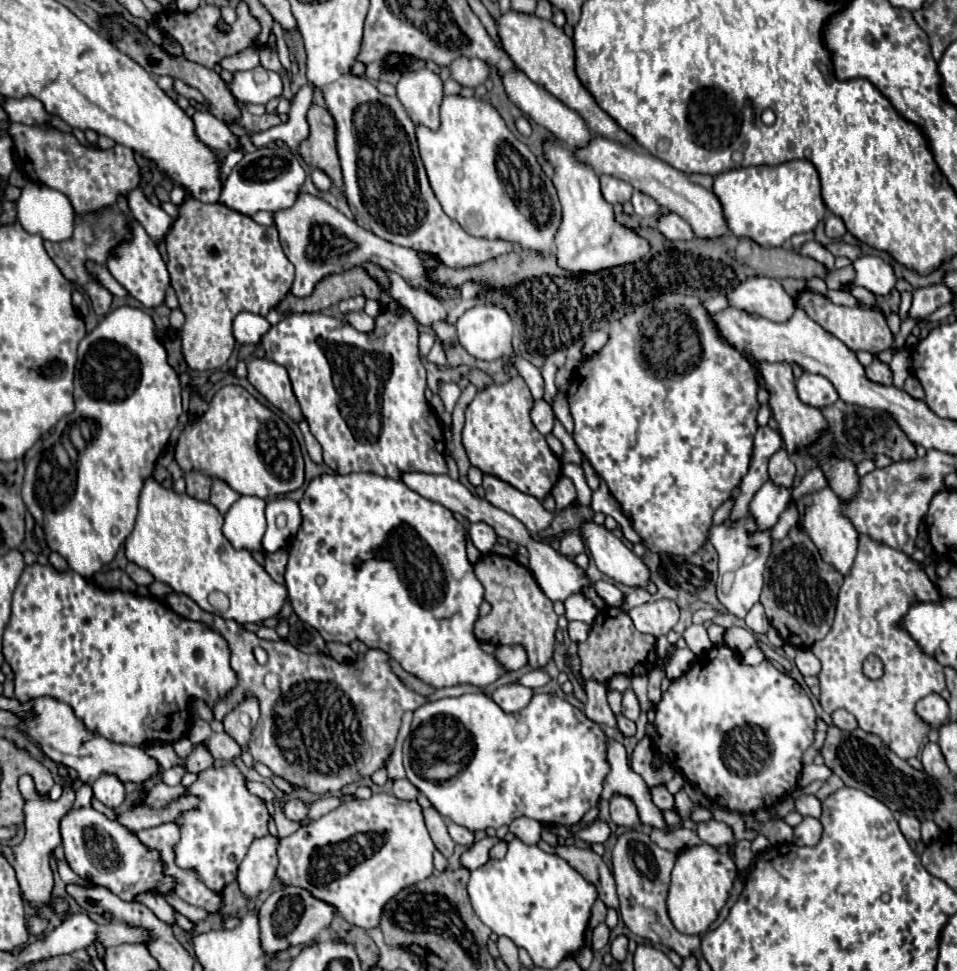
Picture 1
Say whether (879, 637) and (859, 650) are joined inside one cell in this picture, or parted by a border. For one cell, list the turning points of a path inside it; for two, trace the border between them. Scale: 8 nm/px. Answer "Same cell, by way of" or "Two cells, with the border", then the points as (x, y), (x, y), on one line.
Same cell, by way of (869, 643)

